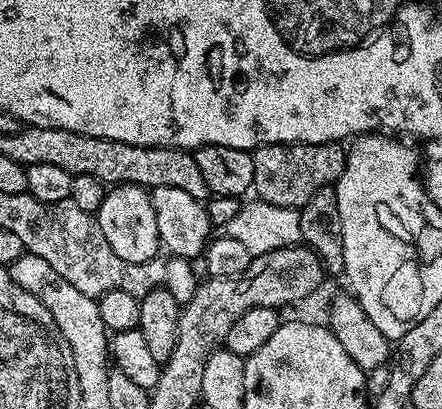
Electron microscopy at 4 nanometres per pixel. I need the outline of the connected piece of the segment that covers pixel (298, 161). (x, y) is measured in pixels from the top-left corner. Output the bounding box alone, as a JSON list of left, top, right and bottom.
[253,143,347,209]

